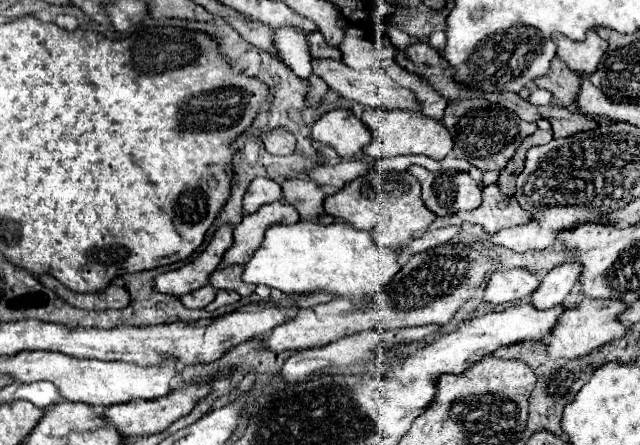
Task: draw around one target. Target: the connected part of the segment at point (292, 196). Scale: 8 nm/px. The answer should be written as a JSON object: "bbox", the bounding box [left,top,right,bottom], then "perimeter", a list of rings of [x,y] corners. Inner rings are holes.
{"bbox":[282,178,324,218],"perimeter":[[[290,178],[282,182],[282,196],[288,204],[296,206],[302,218],[316,218],[322,212],[324,192],[320,186],[308,178]]]}

